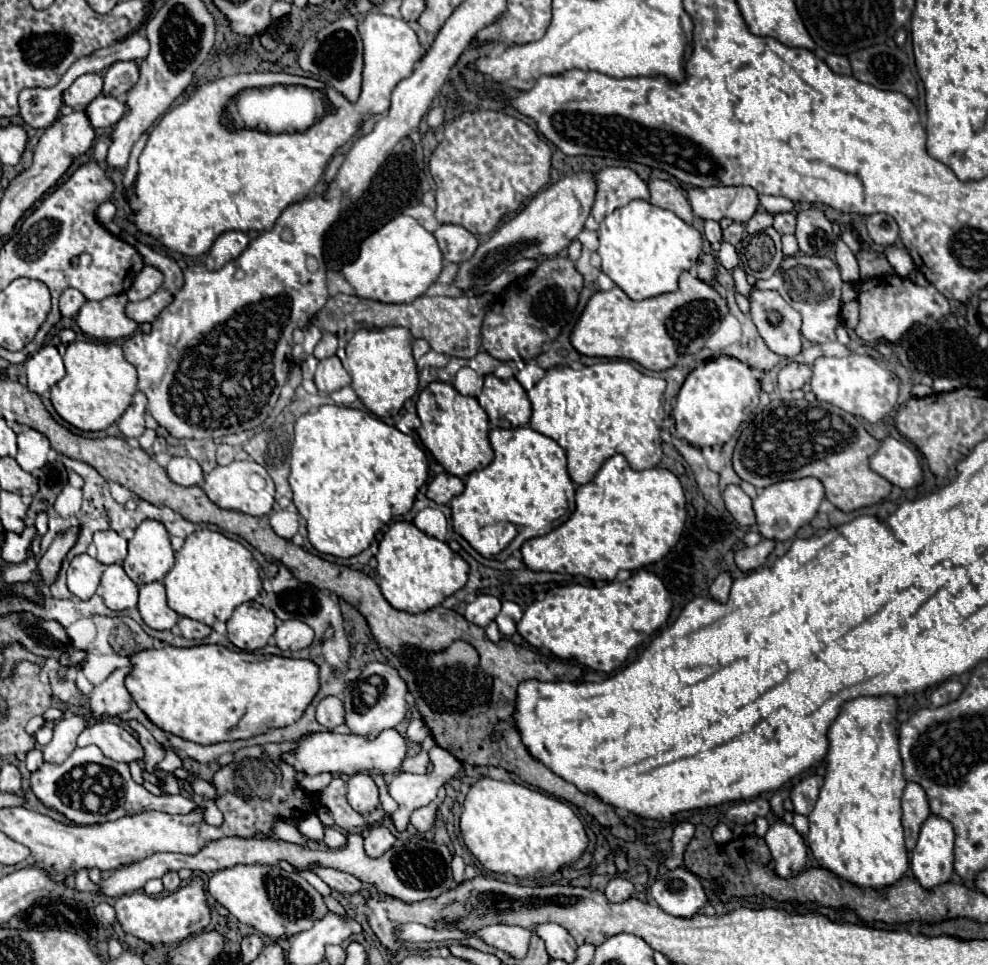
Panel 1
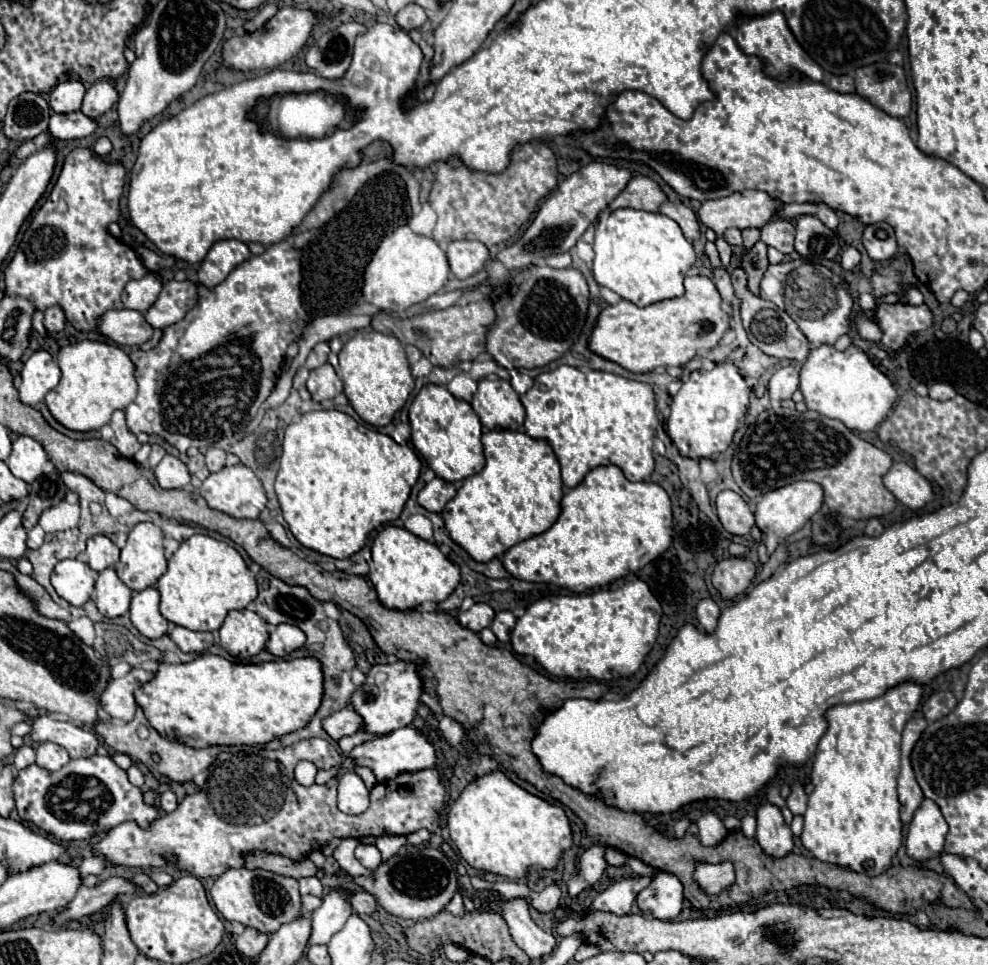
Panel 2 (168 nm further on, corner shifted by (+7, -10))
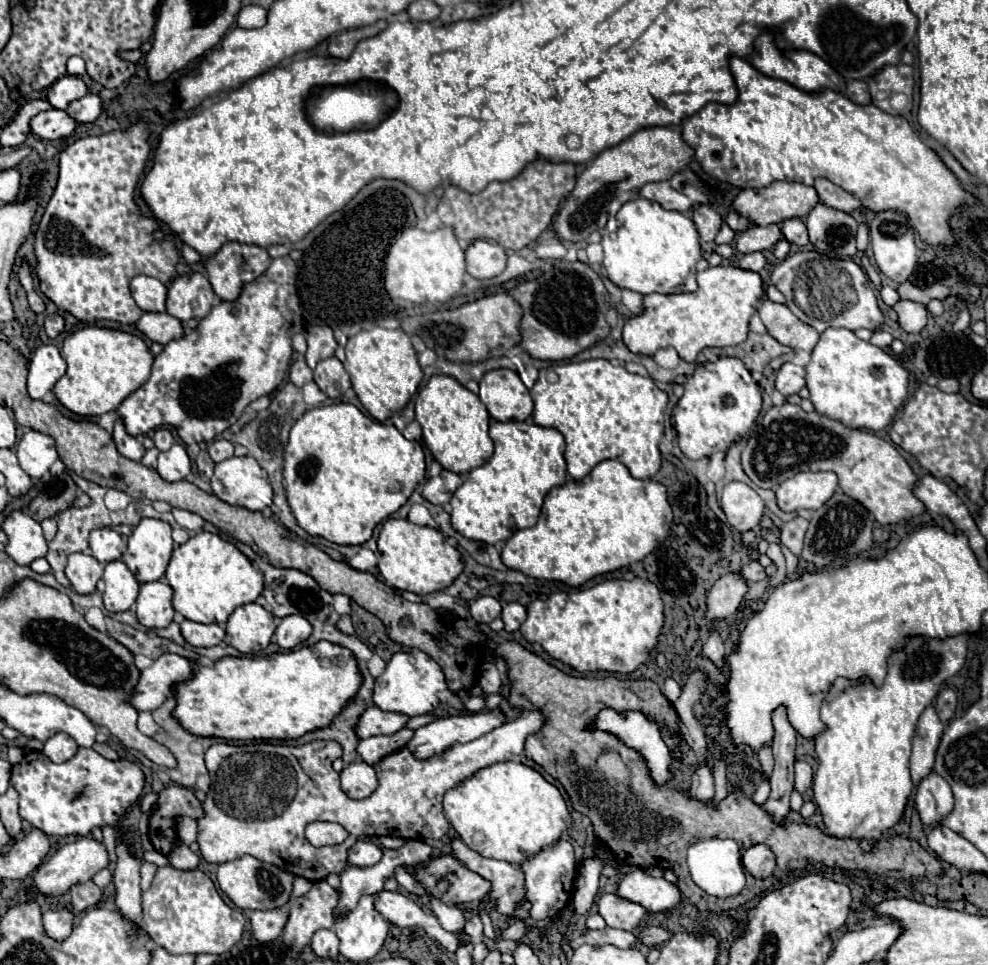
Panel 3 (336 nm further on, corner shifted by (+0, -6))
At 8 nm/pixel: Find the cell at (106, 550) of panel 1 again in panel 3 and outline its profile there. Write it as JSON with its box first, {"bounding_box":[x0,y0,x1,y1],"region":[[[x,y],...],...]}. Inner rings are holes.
{"bounding_box":[89,528,127,564],"region":[[[99,528],[91,532],[89,546],[91,546],[93,556],[101,564],[109,564],[121,558],[121,554],[127,550],[127,540],[113,528]]]}

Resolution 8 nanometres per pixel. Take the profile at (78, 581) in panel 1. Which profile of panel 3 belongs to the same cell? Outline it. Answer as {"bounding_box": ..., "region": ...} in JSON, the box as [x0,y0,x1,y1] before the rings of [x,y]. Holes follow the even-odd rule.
{"bounding_box":[65,554,103,594],"region":[[[71,554],[65,574],[75,592],[91,594],[95,592],[95,586],[103,576],[103,564],[87,554]]]}

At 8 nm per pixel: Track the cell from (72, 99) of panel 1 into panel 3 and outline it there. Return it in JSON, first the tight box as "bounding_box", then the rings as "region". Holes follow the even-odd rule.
{"bounding_box":[47,74,87,110],"region":[[[65,74],[63,78],[59,78],[57,82],[53,82],[47,88],[47,102],[57,108],[57,110],[67,110],[67,106],[73,100],[79,100],[87,94],[87,86],[79,76],[71,76]]]}

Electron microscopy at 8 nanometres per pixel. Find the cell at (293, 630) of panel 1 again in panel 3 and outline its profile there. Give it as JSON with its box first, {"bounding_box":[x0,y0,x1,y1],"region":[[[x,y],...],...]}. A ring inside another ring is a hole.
{"bounding_box":[275,614,313,650],"region":[[[291,614],[291,616],[285,616],[281,620],[281,624],[277,626],[275,630],[275,642],[285,648],[285,650],[291,650],[299,644],[303,644],[313,632],[313,626],[299,614]]]}

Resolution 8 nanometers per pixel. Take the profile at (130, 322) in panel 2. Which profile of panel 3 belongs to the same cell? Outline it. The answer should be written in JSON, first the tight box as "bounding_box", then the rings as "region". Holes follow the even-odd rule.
{"bounding_box":[137,312,185,344],"region":[[[145,312],[141,316],[141,320],[137,322],[137,328],[153,342],[159,342],[159,344],[167,344],[171,340],[177,340],[181,336],[185,336],[185,328],[183,324],[169,316],[169,314],[153,314],[153,312]]]}

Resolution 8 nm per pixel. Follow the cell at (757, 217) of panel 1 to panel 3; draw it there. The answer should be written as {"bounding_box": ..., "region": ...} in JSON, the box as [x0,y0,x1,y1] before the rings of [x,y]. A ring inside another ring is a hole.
{"bounding_box":[735,224,781,254],"region":[[[769,224],[769,226],[751,226],[747,228],[743,234],[737,236],[735,248],[741,254],[751,254],[757,250],[767,250],[773,248],[781,238],[781,230],[777,224]]]}

